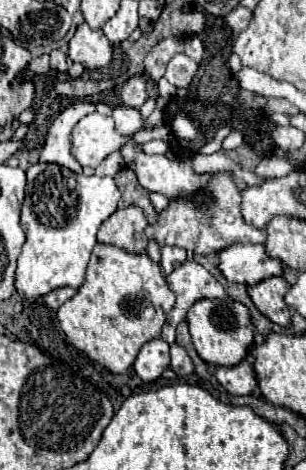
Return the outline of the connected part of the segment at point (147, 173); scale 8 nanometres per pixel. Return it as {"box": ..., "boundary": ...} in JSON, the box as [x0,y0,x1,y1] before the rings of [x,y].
{"box":[120,142,211,199],"boundary":[[[128,142],[120,149],[127,167],[137,175],[147,191],[157,191],[169,199],[197,193],[211,179],[209,173],[197,175],[189,159],[167,159],[165,155],[145,155]]]}

